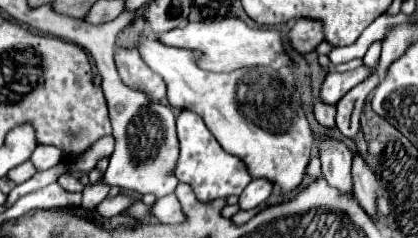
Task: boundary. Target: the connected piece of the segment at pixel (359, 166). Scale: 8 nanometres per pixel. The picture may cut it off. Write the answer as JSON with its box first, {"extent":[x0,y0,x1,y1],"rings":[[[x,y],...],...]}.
{"extent":[351,153,377,219],"rings":[[[361,153],[353,155],[353,165],[351,165],[351,177],[353,177],[353,193],[359,205],[375,219],[377,209],[375,209],[375,197],[377,197],[377,181],[373,171],[369,169],[367,161],[363,159]]]}

